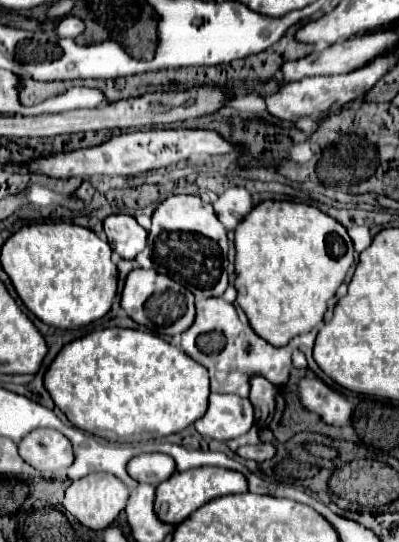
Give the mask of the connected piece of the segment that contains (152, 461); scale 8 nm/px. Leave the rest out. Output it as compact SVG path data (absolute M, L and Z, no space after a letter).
M145 453L129 461L127 473L139 483L157 487L161 481L167 481L167 477L175 473L175 461L163 453Z

